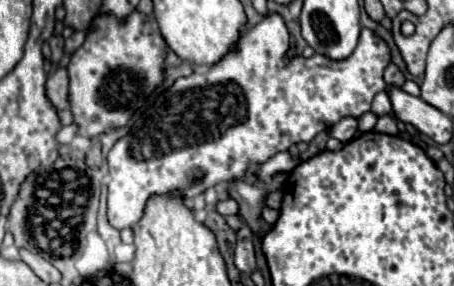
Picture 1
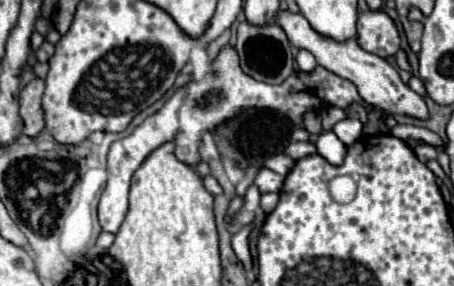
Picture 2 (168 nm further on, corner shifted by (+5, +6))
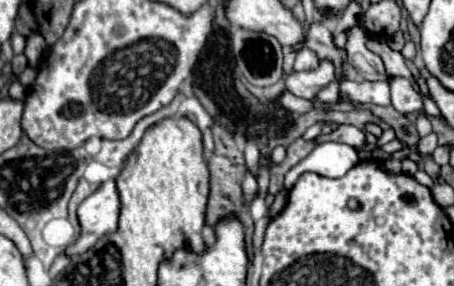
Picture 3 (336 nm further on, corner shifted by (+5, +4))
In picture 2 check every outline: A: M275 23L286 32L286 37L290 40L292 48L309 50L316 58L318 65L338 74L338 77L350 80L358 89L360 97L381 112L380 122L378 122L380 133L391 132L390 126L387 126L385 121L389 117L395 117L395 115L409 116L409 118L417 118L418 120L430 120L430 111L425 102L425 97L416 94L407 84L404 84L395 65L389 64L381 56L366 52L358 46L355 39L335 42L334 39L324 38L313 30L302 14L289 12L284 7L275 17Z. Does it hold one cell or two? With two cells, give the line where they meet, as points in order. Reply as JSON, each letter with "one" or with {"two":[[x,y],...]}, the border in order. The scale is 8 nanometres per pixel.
{"A":"one"}

